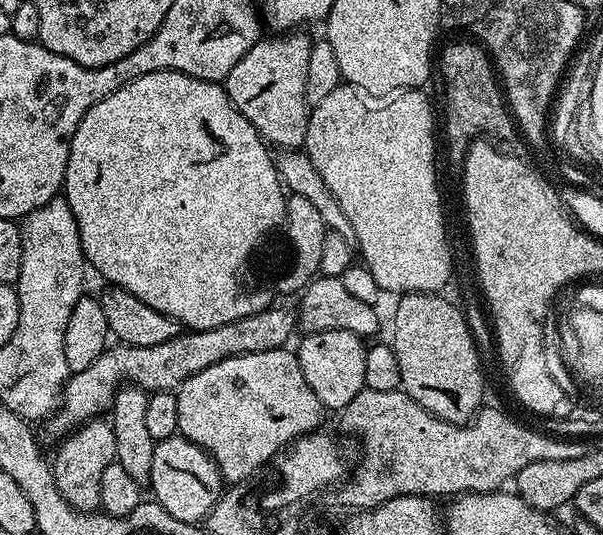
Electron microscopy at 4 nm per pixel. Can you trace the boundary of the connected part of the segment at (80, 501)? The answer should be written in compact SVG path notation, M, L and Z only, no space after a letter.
M98 417L80 424L74 431L77 432L62 441L57 456L52 456L55 485L77 511L96 512L101 505L99 480L103 478L103 469L107 469L107 465L114 463L117 458L113 425L108 418Z

